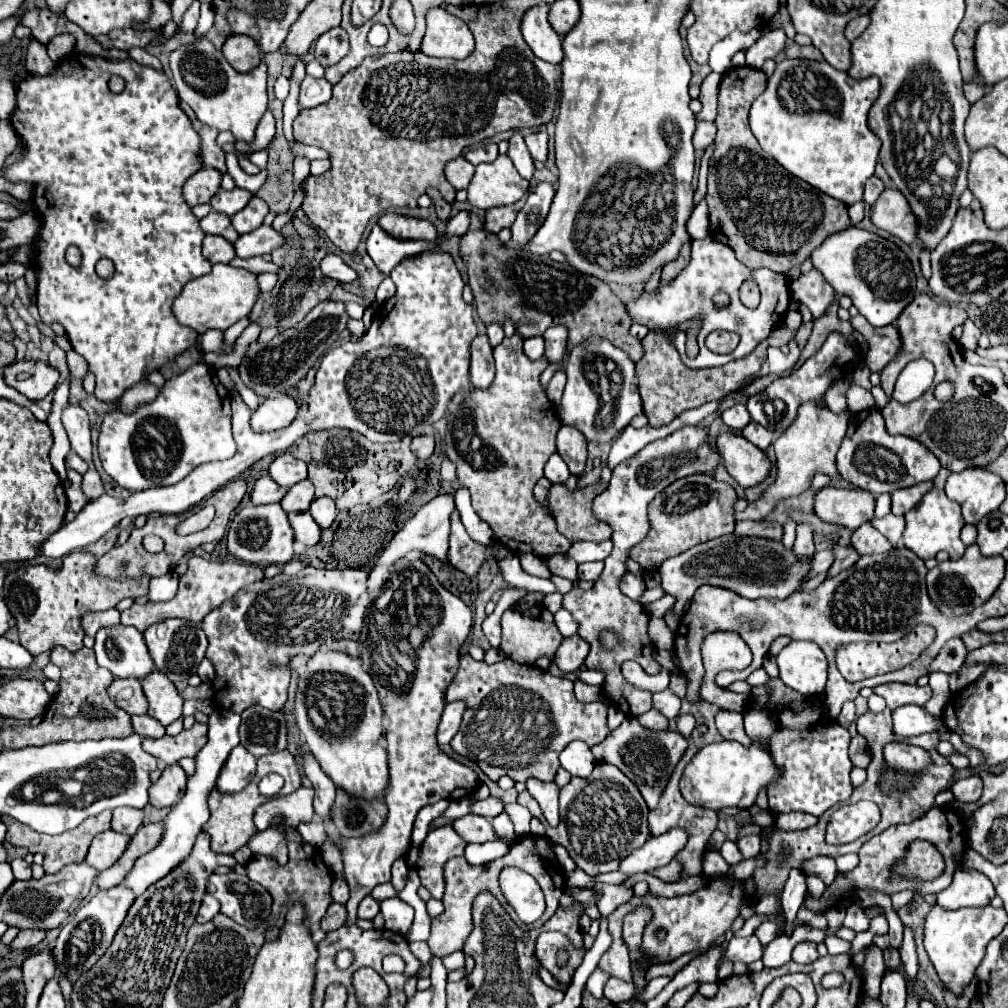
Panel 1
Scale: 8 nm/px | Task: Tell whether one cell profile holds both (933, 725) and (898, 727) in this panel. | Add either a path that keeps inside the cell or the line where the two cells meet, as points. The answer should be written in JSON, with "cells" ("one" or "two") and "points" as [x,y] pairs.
{"cells":"one","points":[[915,729]]}

